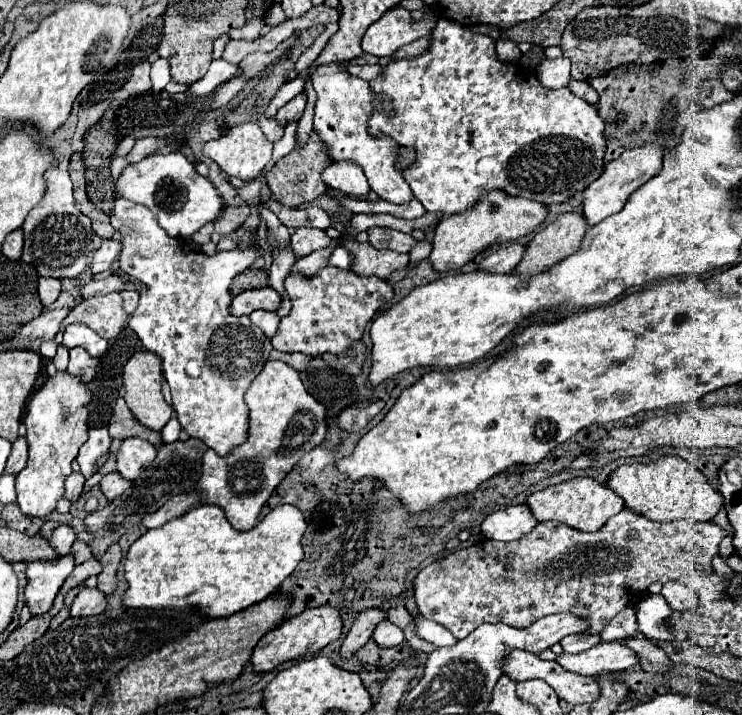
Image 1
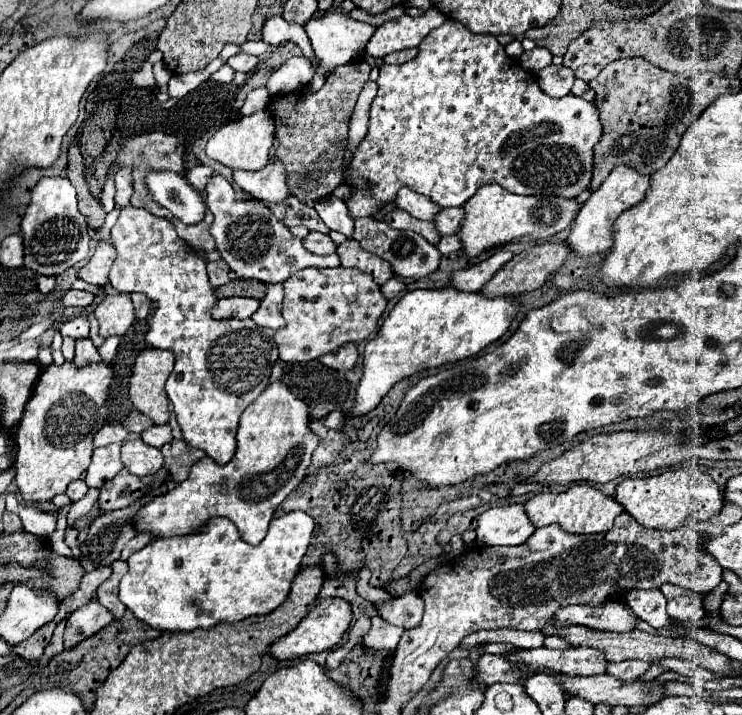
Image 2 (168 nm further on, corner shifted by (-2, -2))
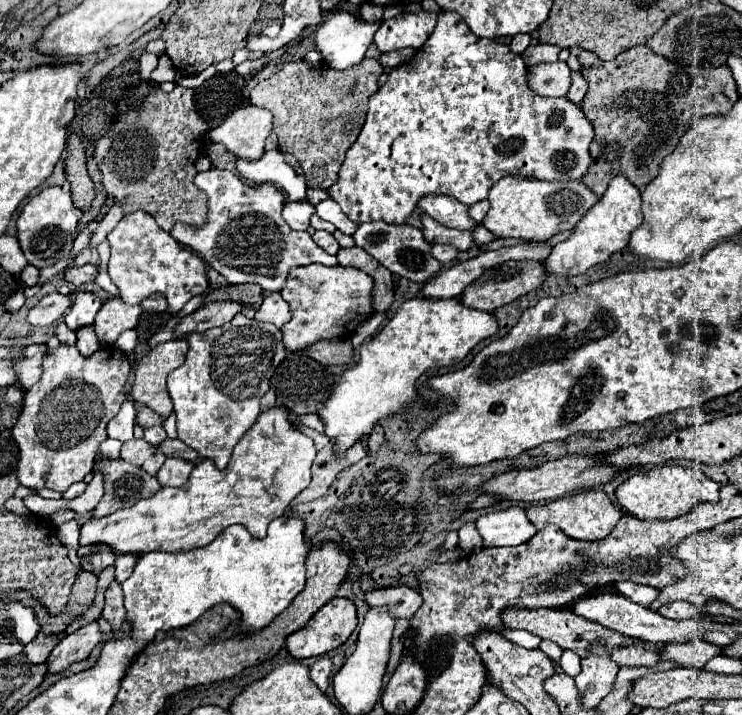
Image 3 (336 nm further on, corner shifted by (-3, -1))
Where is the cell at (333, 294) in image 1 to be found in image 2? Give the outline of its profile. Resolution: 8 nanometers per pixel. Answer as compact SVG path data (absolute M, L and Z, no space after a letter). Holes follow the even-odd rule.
M306 267L284 281L282 315L286 325L274 339L284 363L318 359L324 353L340 349L344 343L358 343L370 337L380 315L386 309L386 297L380 285L358 269L316 269Z

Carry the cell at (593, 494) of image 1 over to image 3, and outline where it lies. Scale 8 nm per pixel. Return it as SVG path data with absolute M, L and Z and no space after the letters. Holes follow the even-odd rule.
M599 488L583 490L583 492L577 492L577 494L547 502L543 506L529 506L527 508L527 518L535 524L537 530L541 530L541 528L545 528L549 524L555 524L555 526L559 526L559 530L565 536L569 536L573 540L587 540L587 542L603 540L615 528L615 524L619 522L621 516L623 516L621 508L617 504L613 504L607 498L607 494L603 490L599 490Z

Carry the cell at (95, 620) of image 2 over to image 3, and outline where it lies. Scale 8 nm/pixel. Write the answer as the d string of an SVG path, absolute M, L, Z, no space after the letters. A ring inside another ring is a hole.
M91 622L77 632L65 636L57 648L53 648L51 656L47 658L47 674L61 674L73 662L79 662L89 656L89 652L103 640L97 622Z

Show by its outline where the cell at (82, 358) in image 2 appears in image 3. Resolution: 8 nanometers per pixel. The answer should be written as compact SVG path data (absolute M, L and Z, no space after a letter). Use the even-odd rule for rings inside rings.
M83 326L81 330L77 330L77 344L81 354L93 354L99 348L99 340L95 336L93 326Z

